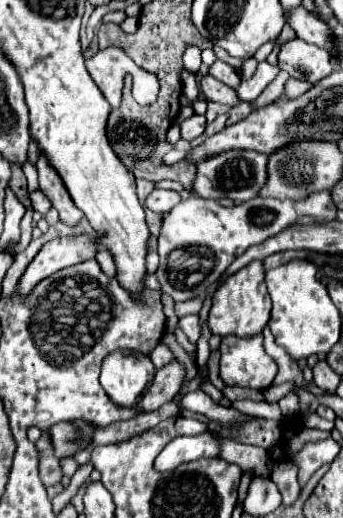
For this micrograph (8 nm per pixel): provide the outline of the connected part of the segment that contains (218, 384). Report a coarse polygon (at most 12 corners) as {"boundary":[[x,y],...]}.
{"boundary":[[220,351],[211,352],[209,380],[217,389],[225,387],[218,372]]}

